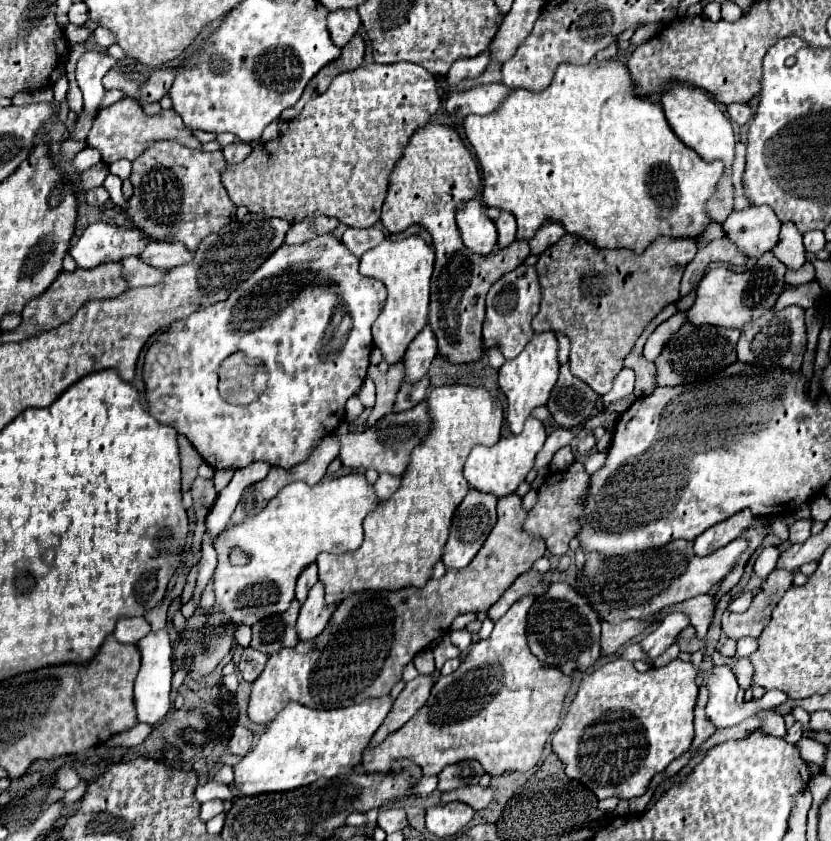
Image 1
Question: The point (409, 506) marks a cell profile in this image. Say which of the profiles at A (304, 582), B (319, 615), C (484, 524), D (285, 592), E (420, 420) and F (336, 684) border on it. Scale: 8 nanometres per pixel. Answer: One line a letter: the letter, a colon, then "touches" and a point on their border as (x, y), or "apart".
A: touches (317, 570)
B: touches (324, 593)
C: touches (451, 521)
D: touches (358, 546)
E: touches (423, 437)
F: touches (384, 589)

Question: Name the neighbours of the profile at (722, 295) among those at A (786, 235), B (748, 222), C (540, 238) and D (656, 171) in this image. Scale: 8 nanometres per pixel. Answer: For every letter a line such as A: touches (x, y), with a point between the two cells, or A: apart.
A: touches (779, 259)
B: touches (763, 253)
C: apart
D: apart

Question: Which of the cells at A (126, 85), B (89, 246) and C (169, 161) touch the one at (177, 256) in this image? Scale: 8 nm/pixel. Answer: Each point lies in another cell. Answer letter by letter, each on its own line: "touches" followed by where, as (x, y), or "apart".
A: apart
B: touches (143, 247)
C: touches (174, 242)

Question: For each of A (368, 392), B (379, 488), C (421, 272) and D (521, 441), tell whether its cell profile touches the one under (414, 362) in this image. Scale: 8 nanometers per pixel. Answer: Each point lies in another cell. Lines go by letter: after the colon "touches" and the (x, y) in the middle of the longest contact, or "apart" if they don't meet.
A: apart
B: apart
C: touches (413, 339)
D: apart

